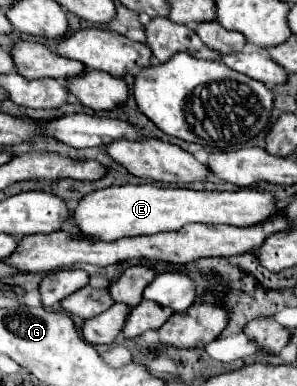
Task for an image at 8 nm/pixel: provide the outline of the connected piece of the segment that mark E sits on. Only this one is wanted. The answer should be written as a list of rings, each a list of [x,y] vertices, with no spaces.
[[[122,184],[94,190],[82,196],[70,210],[68,224],[78,228],[80,236],[98,240],[118,240],[126,236],[144,236],[180,230],[186,224],[232,224],[252,226],[270,218],[278,206],[270,192],[242,188],[238,192],[208,192],[190,188],[162,188],[156,184]]]

